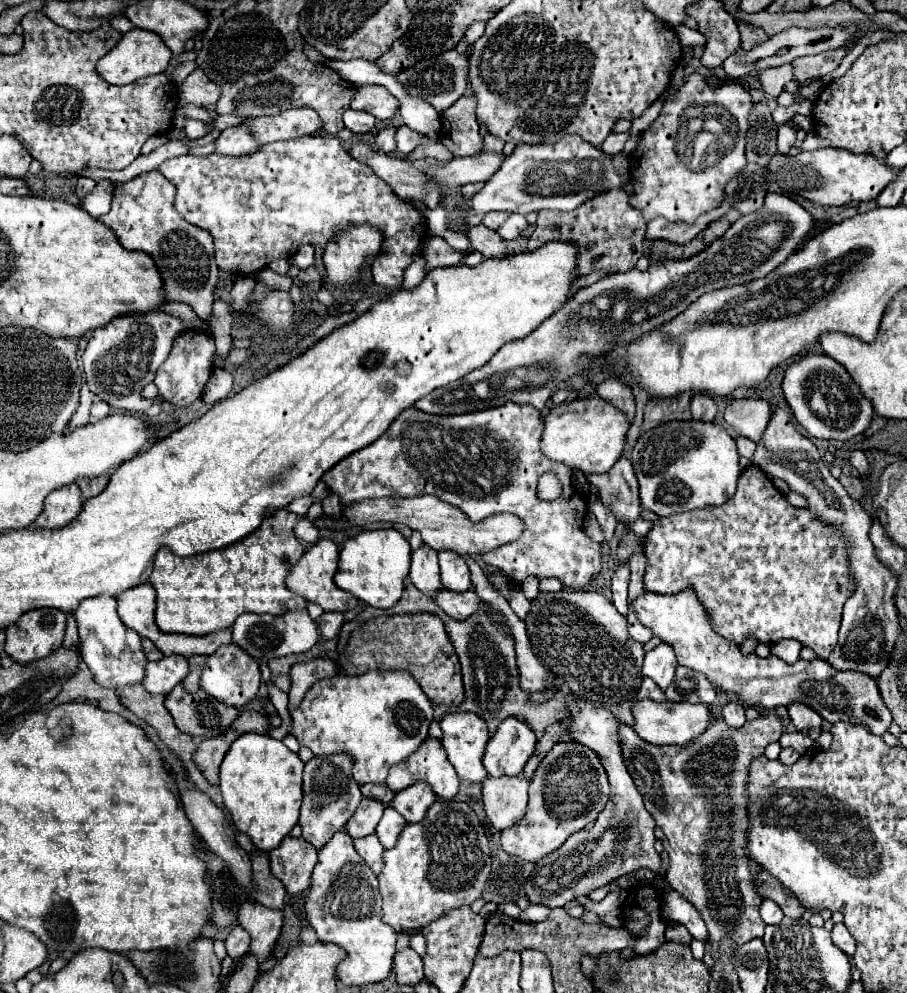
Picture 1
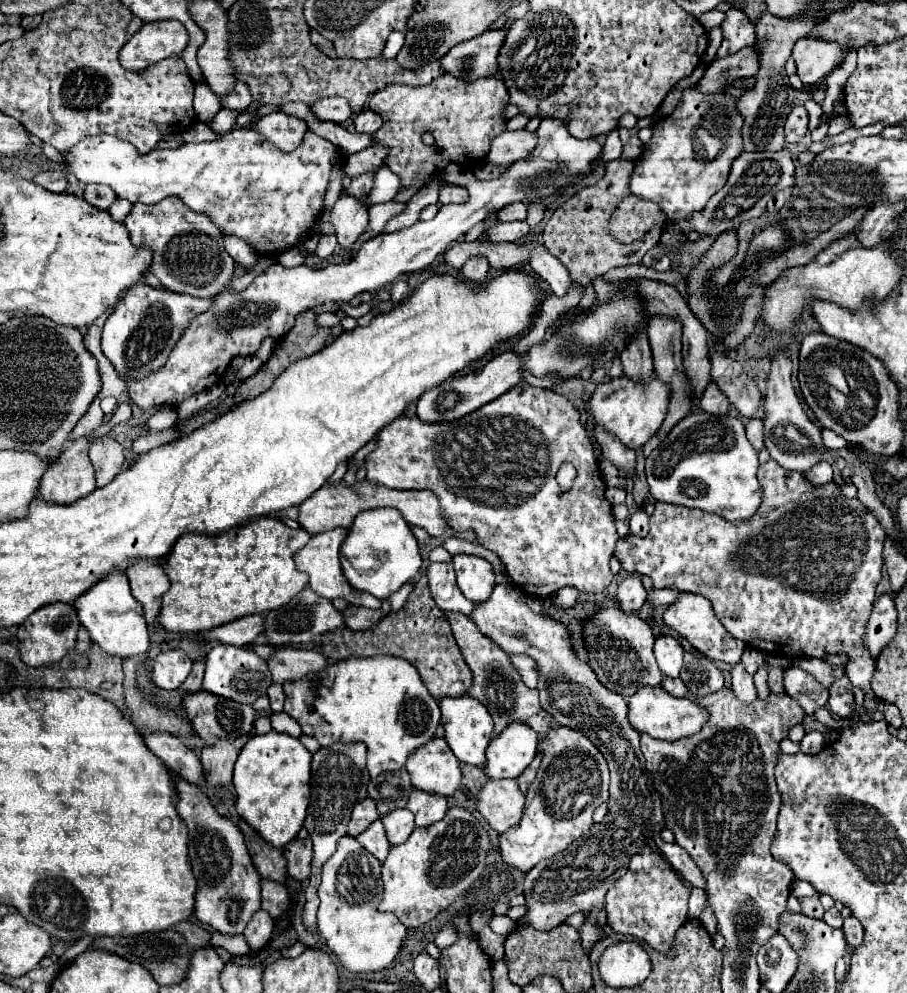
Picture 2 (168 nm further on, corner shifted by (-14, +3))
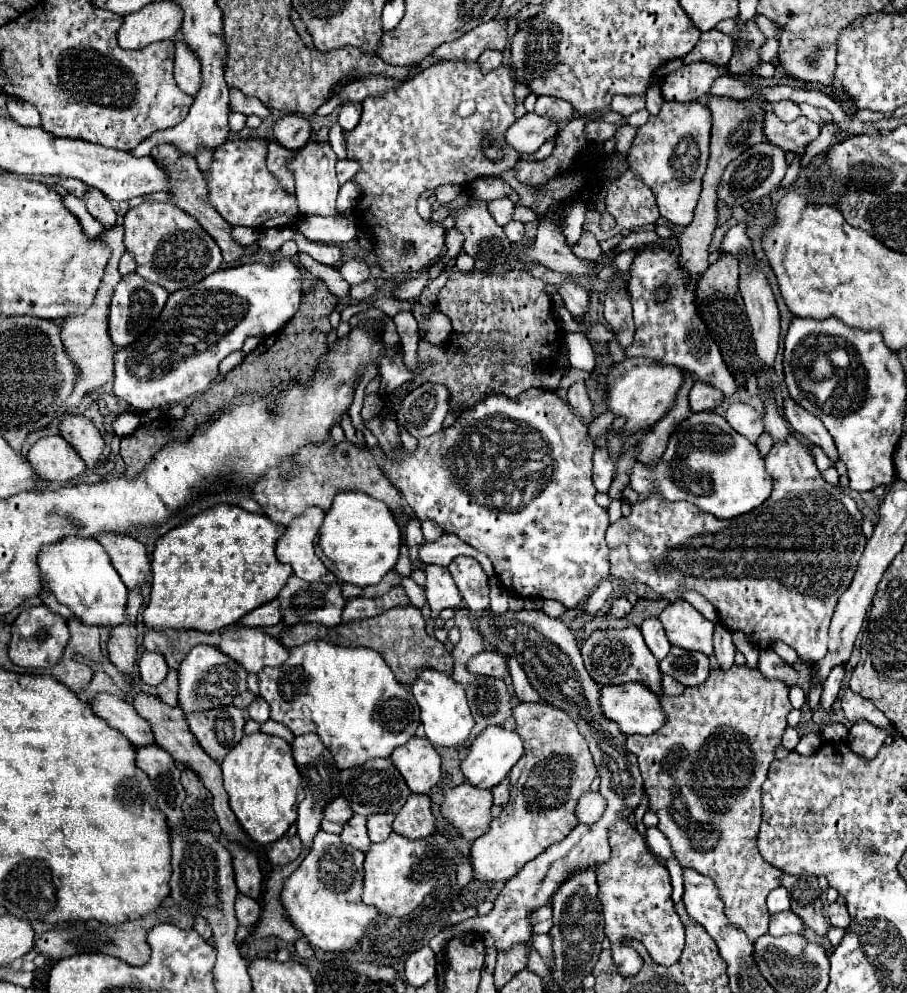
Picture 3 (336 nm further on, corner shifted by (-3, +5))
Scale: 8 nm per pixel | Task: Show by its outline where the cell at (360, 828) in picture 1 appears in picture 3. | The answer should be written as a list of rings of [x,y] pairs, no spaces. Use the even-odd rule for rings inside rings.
[[[335,797],[323,811],[323,819],[321,819],[321,829],[327,833],[341,833],[343,825],[347,823],[347,819],[353,815],[349,803],[343,797]]]

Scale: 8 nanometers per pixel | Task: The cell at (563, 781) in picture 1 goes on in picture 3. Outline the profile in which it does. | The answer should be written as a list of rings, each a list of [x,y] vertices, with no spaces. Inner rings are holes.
[[[517,703],[513,707],[513,717],[515,717],[515,733],[519,733],[519,737],[523,739],[525,753],[509,773],[509,803],[503,807],[501,815],[489,825],[489,831],[483,837],[475,839],[471,845],[469,859],[473,867],[473,879],[479,883],[509,881],[513,875],[519,873],[519,869],[527,861],[535,859],[553,843],[563,841],[579,823],[575,817],[577,799],[581,797],[583,791],[589,789],[591,781],[597,775],[587,741],[579,733],[577,723],[565,711],[539,703]]]

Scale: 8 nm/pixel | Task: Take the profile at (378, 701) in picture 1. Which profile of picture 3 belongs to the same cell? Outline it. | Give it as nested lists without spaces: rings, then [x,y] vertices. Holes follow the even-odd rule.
[[[309,641],[301,647],[291,647],[289,649],[289,657],[283,665],[279,667],[265,667],[257,673],[259,677],[259,695],[269,703],[271,707],[271,719],[277,721],[277,723],[283,723],[293,735],[303,735],[303,733],[317,733],[319,739],[323,741],[323,745],[333,753],[333,759],[335,759],[335,765],[339,769],[351,769],[355,765],[361,765],[363,761],[367,759],[373,759],[373,757],[389,757],[391,751],[403,743],[407,743],[413,735],[415,735],[415,729],[419,725],[419,705],[415,703],[413,695],[409,693],[409,689],[405,685],[401,685],[395,675],[391,673],[391,669],[385,665],[385,659],[373,651],[373,649],[365,649],[365,647],[339,647],[339,645],[333,645],[333,643],[327,643],[327,641]]]

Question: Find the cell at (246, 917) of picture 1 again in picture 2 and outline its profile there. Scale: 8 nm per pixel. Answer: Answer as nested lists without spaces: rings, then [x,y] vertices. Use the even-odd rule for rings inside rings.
[[[262,879],[262,909],[266,913],[270,913],[272,919],[282,917],[290,909],[290,905],[292,905],[292,901],[290,901],[286,887],[282,887],[280,883]]]

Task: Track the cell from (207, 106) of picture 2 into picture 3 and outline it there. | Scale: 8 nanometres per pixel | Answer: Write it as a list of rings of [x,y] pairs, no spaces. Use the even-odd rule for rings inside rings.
[[[175,41],[175,81],[189,95],[201,89],[201,63],[195,57],[185,41]]]

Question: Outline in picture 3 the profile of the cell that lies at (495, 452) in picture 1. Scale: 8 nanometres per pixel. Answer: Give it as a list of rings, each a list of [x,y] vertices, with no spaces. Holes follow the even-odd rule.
[[[531,389],[519,395],[519,399],[507,399],[501,395],[489,395],[487,399],[479,401],[479,405],[465,409],[461,417],[455,421],[453,427],[439,431],[427,439],[419,439],[419,447],[413,455],[407,455],[405,449],[401,447],[401,457],[399,459],[389,459],[383,457],[383,471],[387,479],[401,491],[401,495],[407,499],[419,521],[435,521],[445,533],[455,533],[463,541],[467,541],[471,547],[477,551],[485,553],[495,567],[497,577],[501,579],[503,587],[509,589],[511,595],[517,597],[543,597],[543,599],[555,599],[563,603],[567,609],[577,607],[585,597],[589,597],[591,591],[597,589],[599,581],[609,575],[609,549],[605,543],[605,531],[609,527],[609,517],[607,511],[601,509],[595,503],[595,485],[591,479],[591,467],[593,467],[593,441],[587,435],[587,425],[571,411],[569,403],[563,401],[555,391],[543,391],[543,389]]]

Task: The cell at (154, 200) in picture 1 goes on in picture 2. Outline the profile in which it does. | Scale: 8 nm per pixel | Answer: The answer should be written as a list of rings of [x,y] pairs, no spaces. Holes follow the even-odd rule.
[[[168,197],[156,205],[134,203],[132,211],[124,219],[124,225],[130,233],[130,241],[136,247],[144,245],[154,251],[150,273],[158,277],[158,281],[166,289],[192,297],[214,297],[230,283],[230,277],[234,273],[234,261],[226,253],[220,229],[210,225],[206,217],[186,209],[180,197]]]

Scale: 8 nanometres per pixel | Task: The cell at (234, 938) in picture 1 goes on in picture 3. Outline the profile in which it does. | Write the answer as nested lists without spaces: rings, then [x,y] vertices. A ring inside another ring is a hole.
[[[237,895],[237,901],[235,901],[235,915],[239,919],[241,925],[245,927],[253,927],[257,921],[259,921],[259,913],[261,913],[261,907],[255,899],[247,897],[247,895]]]

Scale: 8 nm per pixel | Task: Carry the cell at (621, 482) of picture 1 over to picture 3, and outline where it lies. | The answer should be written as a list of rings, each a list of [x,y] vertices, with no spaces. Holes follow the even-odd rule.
[[[575,381],[569,391],[567,391],[567,401],[569,405],[573,407],[573,411],[579,415],[579,417],[591,417],[593,415],[593,405],[587,397],[587,389],[585,389],[585,381]]]

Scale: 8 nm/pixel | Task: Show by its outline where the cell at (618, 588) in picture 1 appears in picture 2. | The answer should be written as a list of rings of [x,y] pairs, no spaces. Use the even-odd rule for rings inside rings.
[[[638,575],[626,577],[618,585],[616,599],[618,599],[618,603],[622,603],[622,609],[626,609],[626,611],[638,611],[644,605],[644,601],[646,601],[646,589],[642,587],[640,577]]]

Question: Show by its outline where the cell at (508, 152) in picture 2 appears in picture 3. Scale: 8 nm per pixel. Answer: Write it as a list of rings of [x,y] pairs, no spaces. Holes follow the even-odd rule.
[[[527,113],[507,129],[505,139],[519,153],[533,153],[545,141],[555,139],[557,133],[559,133],[559,123],[555,123],[551,117]]]

